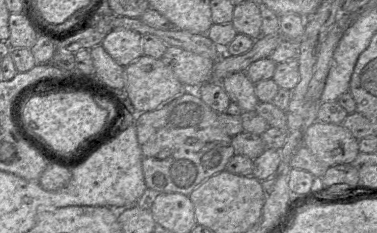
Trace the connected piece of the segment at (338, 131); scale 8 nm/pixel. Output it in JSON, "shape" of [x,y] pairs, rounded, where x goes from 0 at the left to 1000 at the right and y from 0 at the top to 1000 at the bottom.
{"shape":[[[836,519],[809,567],[804,622],[870,712],[934,704],[952,657],[950,597],[910,532]]]}

